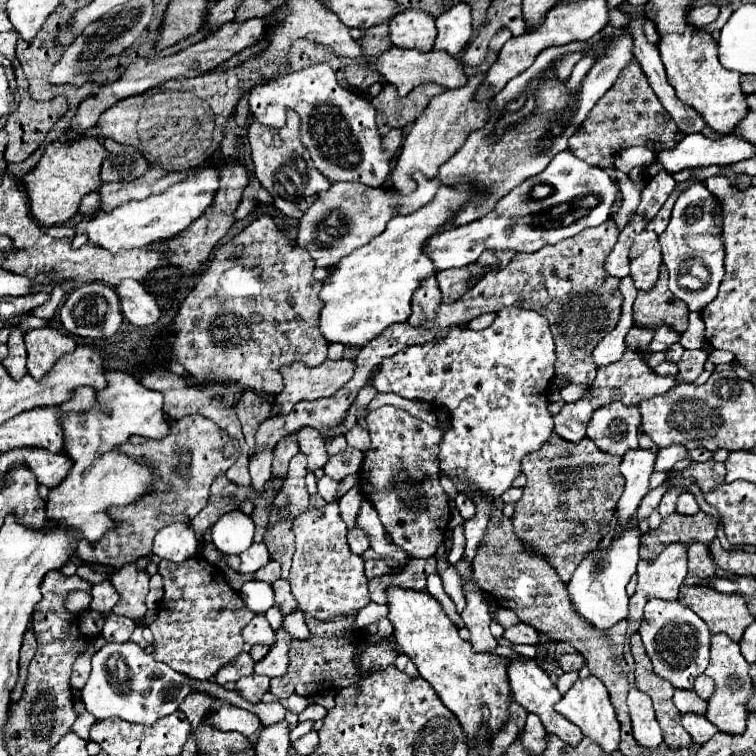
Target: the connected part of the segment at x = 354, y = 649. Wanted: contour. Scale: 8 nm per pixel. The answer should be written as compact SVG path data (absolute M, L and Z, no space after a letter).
M305 615L305 623L311 633L309 639L291 637L287 673L283 677L271 679L271 693L279 699L287 699L293 693L315 697L325 691L339 691L363 677L363 671L359 669L359 655L367 635L363 629L355 627L355 615L341 615L327 621L317 621L311 615Z

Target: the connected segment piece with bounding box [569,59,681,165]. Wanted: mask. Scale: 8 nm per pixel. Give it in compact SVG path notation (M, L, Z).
M633 59L629 67L619 73L613 87L597 101L593 111L583 121L581 131L569 137L569 151L589 165L599 165L603 157L617 155L619 149L645 145L649 141L663 145L663 149L673 149L681 141L681 131L665 113L655 91L649 87L639 61Z

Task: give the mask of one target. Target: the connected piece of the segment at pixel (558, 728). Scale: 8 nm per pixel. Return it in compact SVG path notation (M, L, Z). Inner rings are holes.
M497 647L495 653L499 653L499 655L505 653L511 659L511 665L509 665L509 683L511 683L511 689L513 689L513 699L521 707L525 707L527 713L535 713L541 719L541 723L543 723L543 727L545 727L545 731L549 735L557 735L559 739L563 739L571 747L577 747L581 743L581 739L583 739L583 733L579 731L579 727L573 727L573 723L567 723L567 719L563 719L559 713L555 713L553 705L561 699L561 693L557 691L555 683L549 679L549 675L537 665L537 661L535 659L521 661L519 653L515 653L511 649L503 649L503 647Z

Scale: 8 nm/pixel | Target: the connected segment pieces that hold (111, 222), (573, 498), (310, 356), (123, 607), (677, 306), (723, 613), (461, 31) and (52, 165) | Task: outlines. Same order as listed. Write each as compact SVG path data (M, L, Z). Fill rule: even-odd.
M207 165L163 193L155 193L143 201L129 201L111 213L99 211L93 219L83 219L79 225L75 225L75 233L87 233L93 245L105 247L111 253L141 249L153 241L171 239L183 229L187 229L207 211L207 207L211 207L217 189L219 171L213 165Z
M551 435L539 451L523 459L527 485L523 497L515 503L513 531L527 549L537 551L537 555L543 555L553 565L563 583L571 579L581 559L597 549L603 539L599 529L613 519L625 483L619 465L621 457L599 451L587 437L579 443L571 443L557 435ZM577 525L585 525L587 529L575 535Z
M269 215L255 219L237 237L217 249L207 271L199 277L197 287L181 303L173 321L175 335L171 339L179 363L199 383L239 383L251 391L279 395L283 391L283 377L279 373L283 365L301 361L307 367L315 367L327 359L329 345L319 331L319 313L323 309L319 299L321 281L313 277L313 269L315 261L309 253L295 247Z
M135 563L123 565L119 571L111 575L111 583L121 595L117 605L111 609L115 615L129 617L133 621L145 617L145 595L149 591L149 575L147 571L137 571Z
M661 267L659 281L651 291L639 291L633 305L633 321L635 327L651 329L669 325L677 333L685 333L687 329L687 307L675 299L667 287L667 269Z
M683 585L679 603L695 611L711 633L725 633L733 641L739 641L749 623L755 621L741 595L725 595L711 587Z
M457 3L441 17L437 17L437 29L439 29L439 35L433 49L443 49L455 57L465 49L473 33L471 7L467 3Z
M81 137L69 141L55 141L51 143L41 161L33 171L29 171L21 183L29 197L29 209L35 221L43 227L63 225L67 223L79 209L79 203L85 195L93 193L101 185L101 163L107 159L107 151L99 139Z

